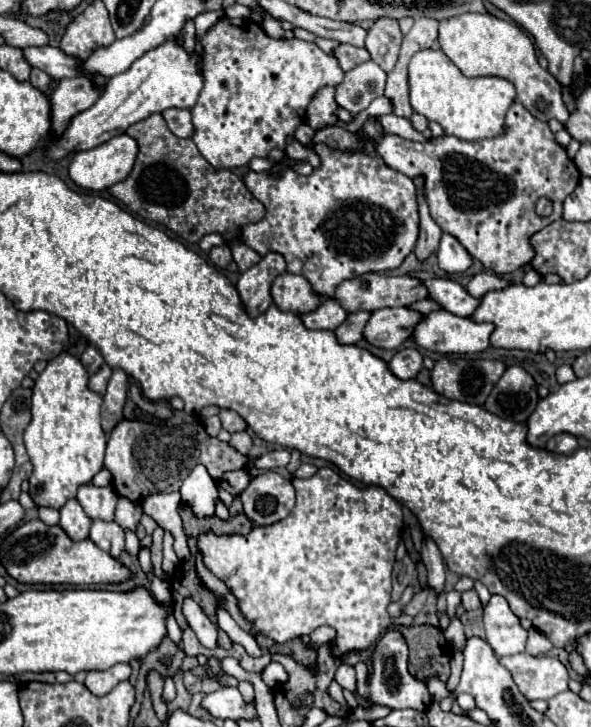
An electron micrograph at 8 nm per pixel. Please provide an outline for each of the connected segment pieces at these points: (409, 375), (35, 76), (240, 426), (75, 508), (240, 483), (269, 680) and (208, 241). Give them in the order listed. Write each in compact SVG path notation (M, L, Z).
M416 347L400 349L390 361L390 371L398 379L414 379L416 373L420 371L420 367L422 367L422 355Z
M32 69L32 75L30 75L30 81L32 81L32 85L34 87L38 87L38 89L42 89L44 93L50 93L50 89L48 89L48 85L50 85L50 77L46 75L46 73L42 73L40 69Z
M222 409L222 411L218 413L218 417L220 417L220 421L222 421L222 427L224 427L226 431L230 431L230 433L236 433L236 431L244 431L244 429L246 429L246 421L244 421L238 413L234 413L234 411L230 411L230 409Z
M68 499L64 507L60 507L60 525L70 533L72 539L86 539L90 529L90 517L84 513L82 505L76 499Z
M238 469L238 471L226 471L220 479L218 479L218 485L222 489L226 489L230 495L236 495L236 493L242 493L246 489L246 485L250 483L250 475L248 475L248 469Z
M270 663L262 669L262 679L270 689L276 689L288 681L288 673L280 663Z
M208 233L208 235L204 235L202 239L200 239L200 249L204 251L204 253L208 253L212 247L216 247L216 245L222 245L224 243L224 239L222 239L222 235L220 233Z

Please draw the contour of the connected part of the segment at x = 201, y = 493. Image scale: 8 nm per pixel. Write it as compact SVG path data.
M196 465L180 487L182 501L188 503L196 517L214 515L214 501L218 499L216 481L208 475L204 465Z

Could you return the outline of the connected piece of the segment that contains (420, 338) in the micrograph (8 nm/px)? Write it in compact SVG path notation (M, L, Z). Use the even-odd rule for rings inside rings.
M434 311L422 317L422 321L414 327L412 339L430 351L436 353L480 353L490 347L490 335L494 333L494 325L490 323L476 323L470 317L458 317L450 311Z

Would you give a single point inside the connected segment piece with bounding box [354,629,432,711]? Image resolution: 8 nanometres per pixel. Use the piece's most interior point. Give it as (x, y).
(387, 682)

